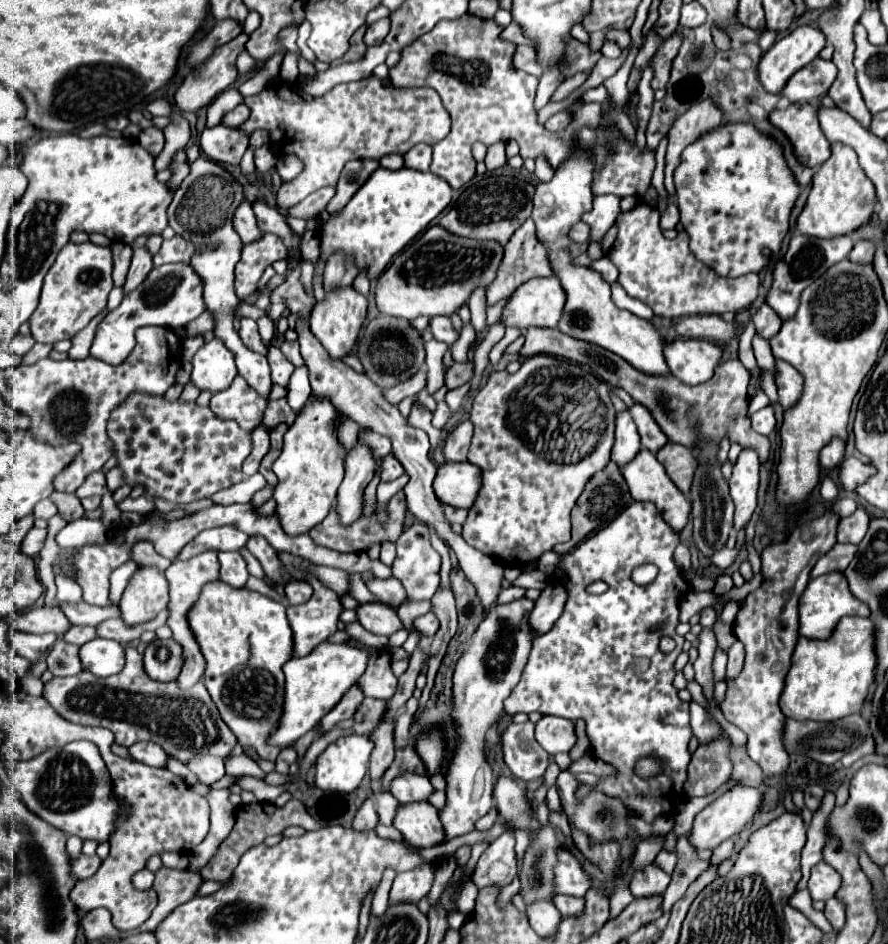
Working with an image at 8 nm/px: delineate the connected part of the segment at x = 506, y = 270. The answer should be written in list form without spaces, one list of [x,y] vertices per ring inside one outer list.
[[[529,217],[509,239],[509,243],[505,245],[505,255],[501,261],[501,267],[497,269],[497,279],[487,287],[487,303],[493,305],[505,297],[509,297],[521,283],[533,279],[533,277],[549,277],[553,275],[553,267],[547,259],[547,253],[541,245],[541,241],[537,239],[537,231],[535,231],[535,223]]]

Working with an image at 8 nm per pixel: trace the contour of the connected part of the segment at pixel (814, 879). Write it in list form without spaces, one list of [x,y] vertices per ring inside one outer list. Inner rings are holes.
[[[819,861],[815,867],[811,867],[807,889],[813,901],[825,901],[835,897],[839,885],[841,885],[841,875],[833,867],[829,867],[825,861]]]

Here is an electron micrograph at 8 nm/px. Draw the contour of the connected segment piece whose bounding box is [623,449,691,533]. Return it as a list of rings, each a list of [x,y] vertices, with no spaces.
[[[641,449],[639,455],[625,465],[623,469],[623,477],[629,485],[629,493],[635,501],[649,501],[657,507],[657,511],[661,513],[661,517],[665,519],[665,523],[669,523],[669,527],[677,533],[681,533],[681,529],[687,525],[689,521],[689,511],[691,511],[691,503],[689,499],[677,491],[677,487],[671,483],[671,479],[665,475],[665,469],[661,467],[661,463],[655,459],[655,455],[647,449]]]

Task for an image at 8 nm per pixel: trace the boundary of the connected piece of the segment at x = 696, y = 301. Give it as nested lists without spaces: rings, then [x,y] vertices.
[[[639,203],[629,211],[621,211],[615,225],[617,239],[607,251],[607,257],[619,269],[619,285],[627,295],[649,305],[655,315],[675,319],[685,315],[723,315],[727,311],[739,313],[757,299],[761,287],[761,277],[757,273],[719,277],[693,257],[685,231],[671,241],[663,237],[659,211],[655,207]]]

